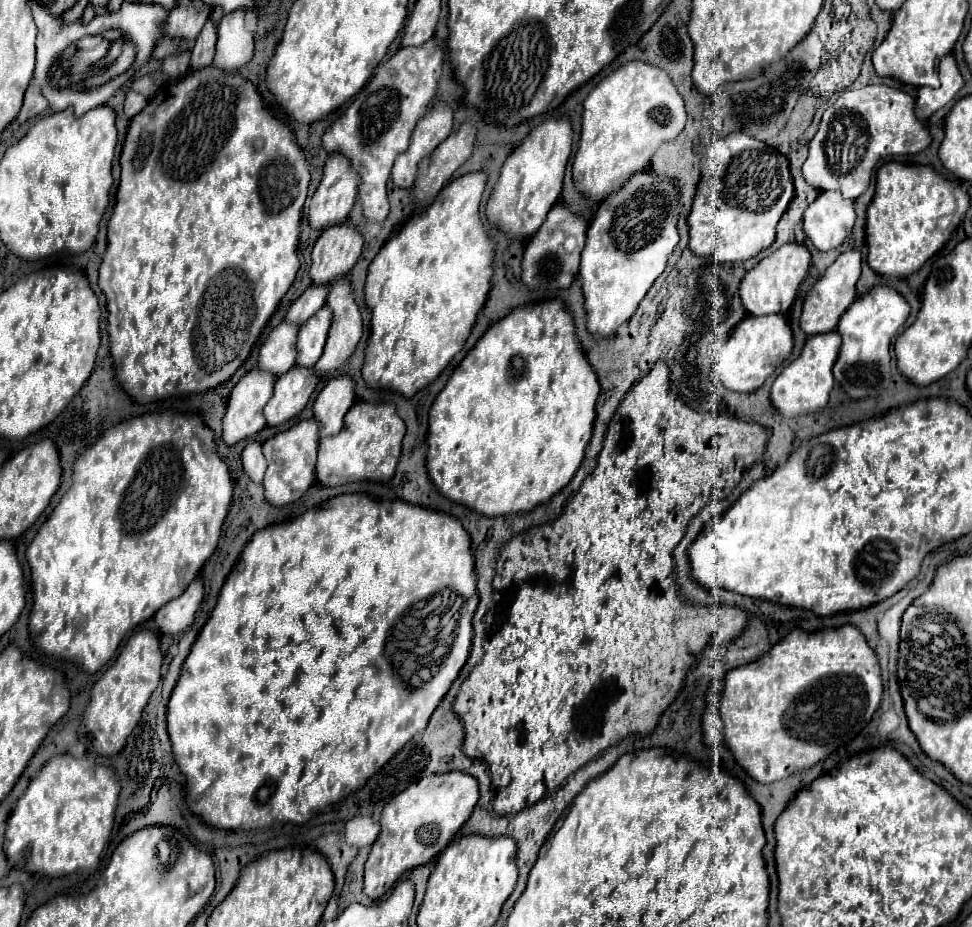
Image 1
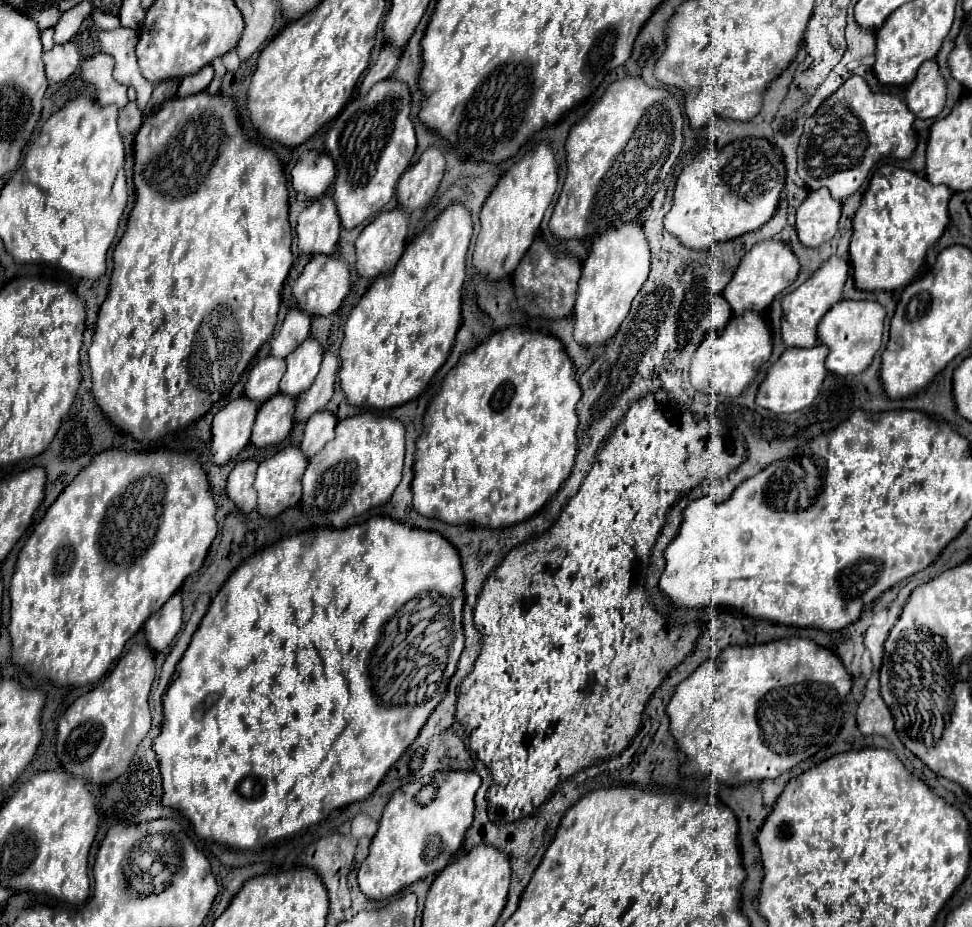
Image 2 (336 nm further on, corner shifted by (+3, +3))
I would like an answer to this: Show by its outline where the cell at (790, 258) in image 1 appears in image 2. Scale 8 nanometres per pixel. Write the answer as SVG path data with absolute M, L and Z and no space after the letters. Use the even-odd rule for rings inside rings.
M773 239L761 241L749 253L745 253L733 279L727 283L723 297L727 299L735 315L745 311L763 313L771 305L773 297L783 289L787 289L797 279L797 273L799 273L799 261L787 243L773 241Z

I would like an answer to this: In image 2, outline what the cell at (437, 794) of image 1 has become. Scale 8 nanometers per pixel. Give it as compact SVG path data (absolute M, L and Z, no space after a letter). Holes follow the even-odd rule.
M441 771L399 787L385 805L369 855L359 867L361 893L367 899L383 901L403 887L445 869L473 823L473 799L479 785L481 777L473 771Z

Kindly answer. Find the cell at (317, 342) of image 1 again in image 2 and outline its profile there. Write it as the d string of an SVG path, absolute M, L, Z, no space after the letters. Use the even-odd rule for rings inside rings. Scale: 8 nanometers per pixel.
M313 337L305 339L289 357L287 371L279 383L279 391L297 397L311 387L323 359L323 347Z

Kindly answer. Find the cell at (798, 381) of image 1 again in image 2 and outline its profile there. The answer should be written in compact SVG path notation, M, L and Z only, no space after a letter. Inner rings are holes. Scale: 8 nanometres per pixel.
M815 345L811 349L785 349L785 353L769 367L765 381L759 385L755 403L773 413L795 413L811 405L827 375L825 357L827 357L825 345Z

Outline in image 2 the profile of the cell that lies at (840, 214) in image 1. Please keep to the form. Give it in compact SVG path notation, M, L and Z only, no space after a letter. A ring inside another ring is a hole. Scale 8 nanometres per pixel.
M829 189L811 191L807 195L807 199L801 203L801 207L797 209L795 229L797 229L797 237L799 237L801 245L803 247L819 247L823 241L829 241L837 231L839 217L841 217L841 203L829 195Z

